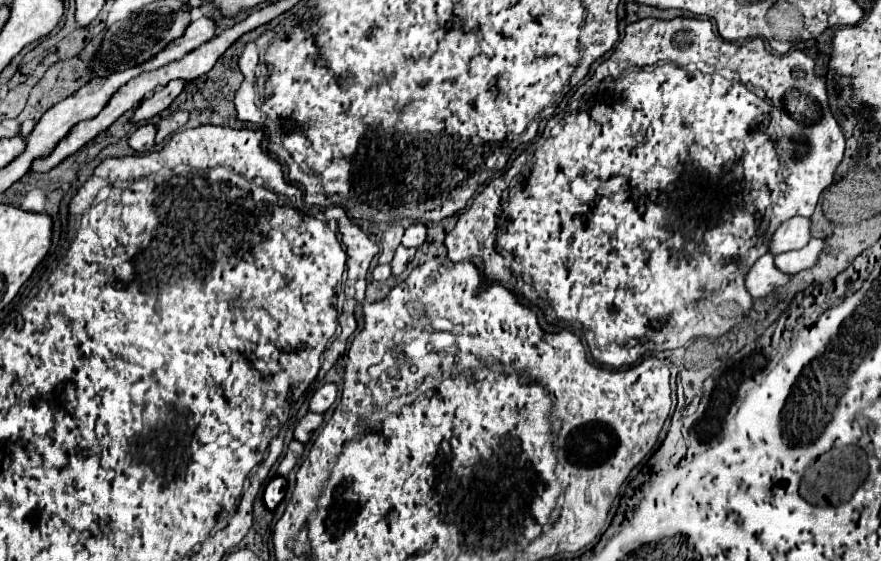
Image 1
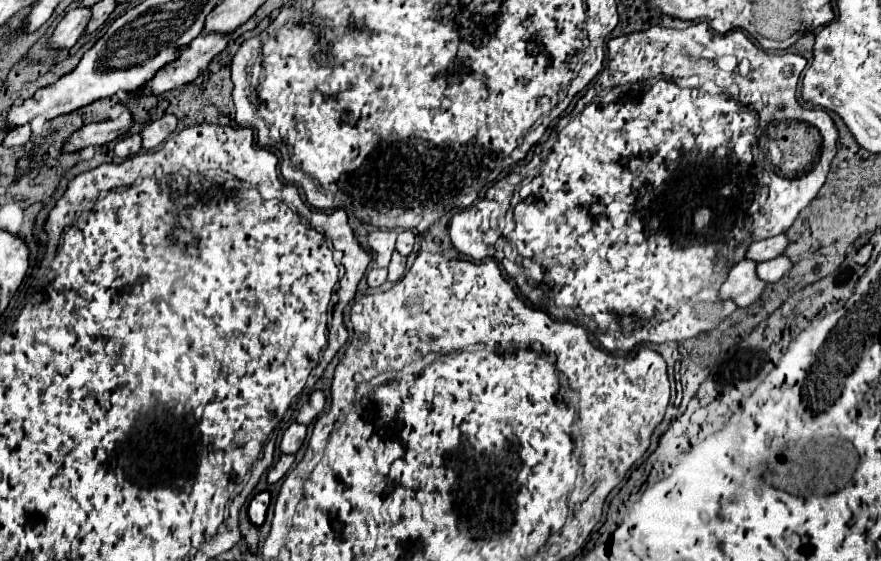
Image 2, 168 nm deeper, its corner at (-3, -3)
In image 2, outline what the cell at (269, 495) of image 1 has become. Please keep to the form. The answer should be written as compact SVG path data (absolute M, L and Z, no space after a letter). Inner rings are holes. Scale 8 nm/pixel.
M260 492L252 498L250 506L248 506L248 520L254 524L254 526L260 526L266 518L266 510L268 510L268 504L270 504L270 494L268 492Z

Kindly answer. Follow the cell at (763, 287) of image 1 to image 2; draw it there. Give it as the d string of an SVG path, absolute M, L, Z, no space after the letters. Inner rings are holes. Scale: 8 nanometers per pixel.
M740 260L730 268L726 282L720 286L720 300L732 300L736 306L750 306L764 290L766 282L756 278L756 262Z

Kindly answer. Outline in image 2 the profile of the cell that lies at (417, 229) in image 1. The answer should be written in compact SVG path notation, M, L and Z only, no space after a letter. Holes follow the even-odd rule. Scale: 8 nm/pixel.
M408 230L400 232L398 234L398 240L396 240L396 250L402 254L402 256L408 256L412 250L414 250L414 244L416 244L416 236Z

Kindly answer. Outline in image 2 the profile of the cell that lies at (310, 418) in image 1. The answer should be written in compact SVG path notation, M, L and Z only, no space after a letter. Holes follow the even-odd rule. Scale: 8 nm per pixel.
M290 424L286 428L286 432L282 434L282 442L280 442L280 450L284 454L296 454L298 448L302 446L306 438L306 426L300 426L300 424Z

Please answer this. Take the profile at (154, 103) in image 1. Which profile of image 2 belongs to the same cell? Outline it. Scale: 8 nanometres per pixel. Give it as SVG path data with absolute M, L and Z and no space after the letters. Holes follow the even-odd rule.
M124 110L114 120L104 120L96 124L86 124L80 130L76 130L62 146L62 152L78 152L88 146L100 146L106 142L116 140L120 134L124 134L132 126L132 116L128 110Z

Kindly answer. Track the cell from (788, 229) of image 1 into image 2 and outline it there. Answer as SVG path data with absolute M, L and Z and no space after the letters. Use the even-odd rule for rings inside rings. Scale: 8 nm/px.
M784 234L774 236L774 238L764 238L764 240L756 240L750 244L750 248L746 250L746 258L760 262L760 260L772 260L776 256L782 254L784 246L788 246L788 238L784 238Z

